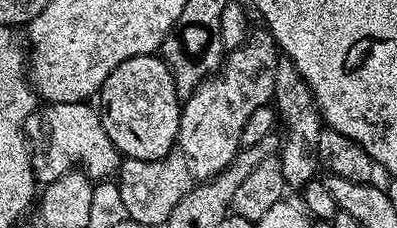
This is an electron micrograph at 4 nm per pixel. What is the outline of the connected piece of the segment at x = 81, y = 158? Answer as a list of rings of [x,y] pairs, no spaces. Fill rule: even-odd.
[[[48,102],[42,103],[40,107],[33,111],[25,120],[25,139],[29,141],[29,150],[33,158],[33,175],[42,185],[49,185],[55,182],[61,175],[65,175],[68,172],[76,169],[78,165],[83,171],[92,178],[94,181],[108,180],[116,177],[122,162],[122,155],[117,151],[116,146],[111,142],[111,138],[107,138],[107,130],[103,130],[101,125],[101,117],[96,107],[91,108],[90,103],[82,102],[79,104],[50,104]]]

